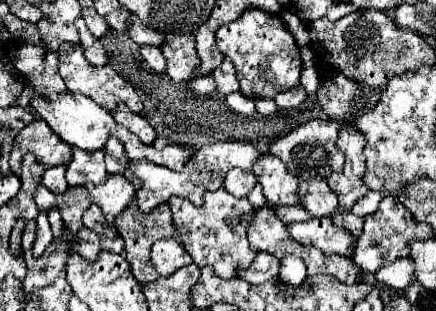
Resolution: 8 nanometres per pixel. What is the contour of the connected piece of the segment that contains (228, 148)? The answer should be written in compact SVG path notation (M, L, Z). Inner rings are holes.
M231 141L231 143L213 143L213 145L203 145L193 159L183 167L183 171L171 171L167 167L161 165L153 165L147 159L135 159L129 163L129 169L133 171L133 175L137 175L137 179L141 181L141 187L137 191L137 207L143 213L149 213L153 207L157 207L159 203L167 201L171 195L189 199L193 205L201 205L201 195L205 191L215 191L223 185L223 177L227 175L227 171L231 167L241 167L243 171L251 171L253 163L261 157L261 153L249 145L249 143L239 143L239 141Z

